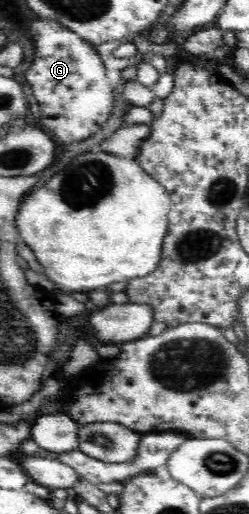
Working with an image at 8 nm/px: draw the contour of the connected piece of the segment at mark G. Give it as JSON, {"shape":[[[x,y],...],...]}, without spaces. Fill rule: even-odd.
{"shape":[[[40,17],[30,30],[36,38],[35,59],[25,77],[42,111],[41,124],[62,142],[89,139],[106,124],[115,107],[115,92],[106,77],[104,58],[98,54],[96,44],[86,42],[54,20]]]}

